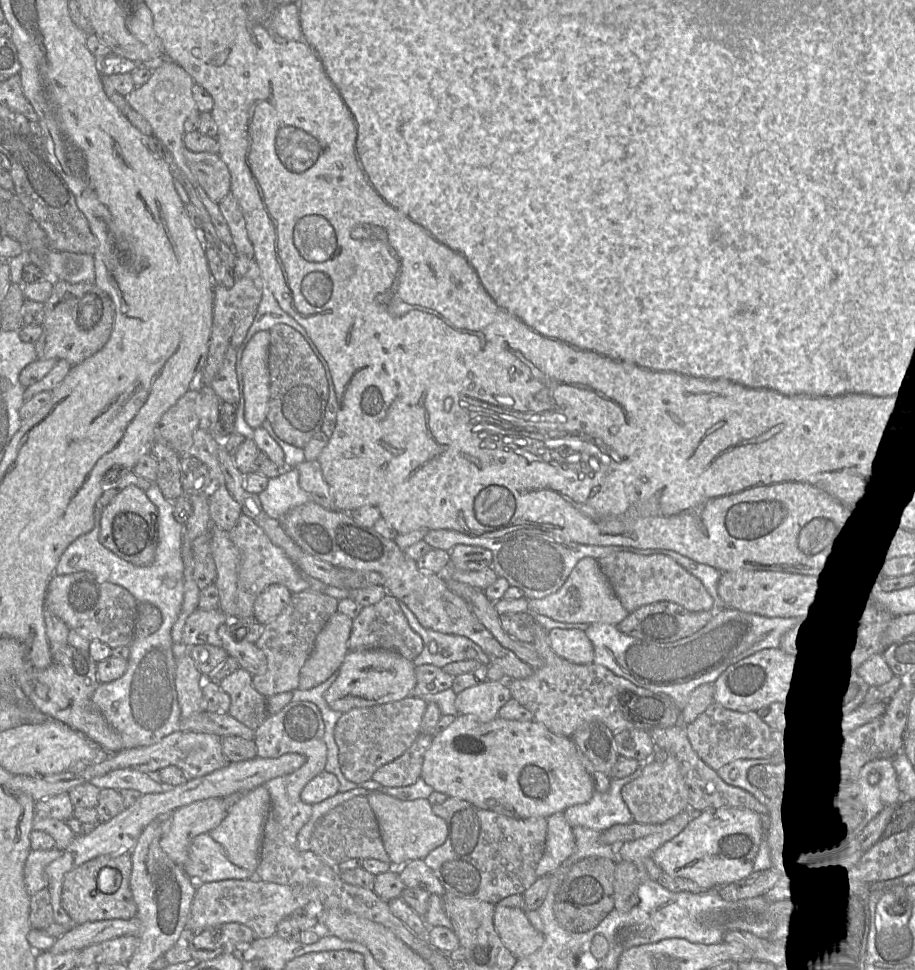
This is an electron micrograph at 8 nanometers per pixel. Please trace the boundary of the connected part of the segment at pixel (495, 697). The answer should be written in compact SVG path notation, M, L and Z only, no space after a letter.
M485 680L457 694L455 707L459 714L471 714L487 722L498 716L499 709L511 698L505 680Z

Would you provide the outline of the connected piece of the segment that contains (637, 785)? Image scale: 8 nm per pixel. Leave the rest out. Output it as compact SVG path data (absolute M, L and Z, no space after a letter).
M674 755L661 762L653 759L645 762L640 777L623 786L622 797L633 815L634 821L645 824L662 824L689 807L689 792Z

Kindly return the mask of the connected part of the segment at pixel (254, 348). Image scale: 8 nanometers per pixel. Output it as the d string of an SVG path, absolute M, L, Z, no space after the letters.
M259 331L250 339L242 355L244 418L253 429L262 426L268 412L270 398L269 344L269 331Z

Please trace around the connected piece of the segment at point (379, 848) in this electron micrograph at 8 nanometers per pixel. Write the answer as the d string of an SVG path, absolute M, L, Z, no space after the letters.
M364 795L355 796L321 817L310 838L310 850L332 868L349 859L376 859L390 863L375 814Z

